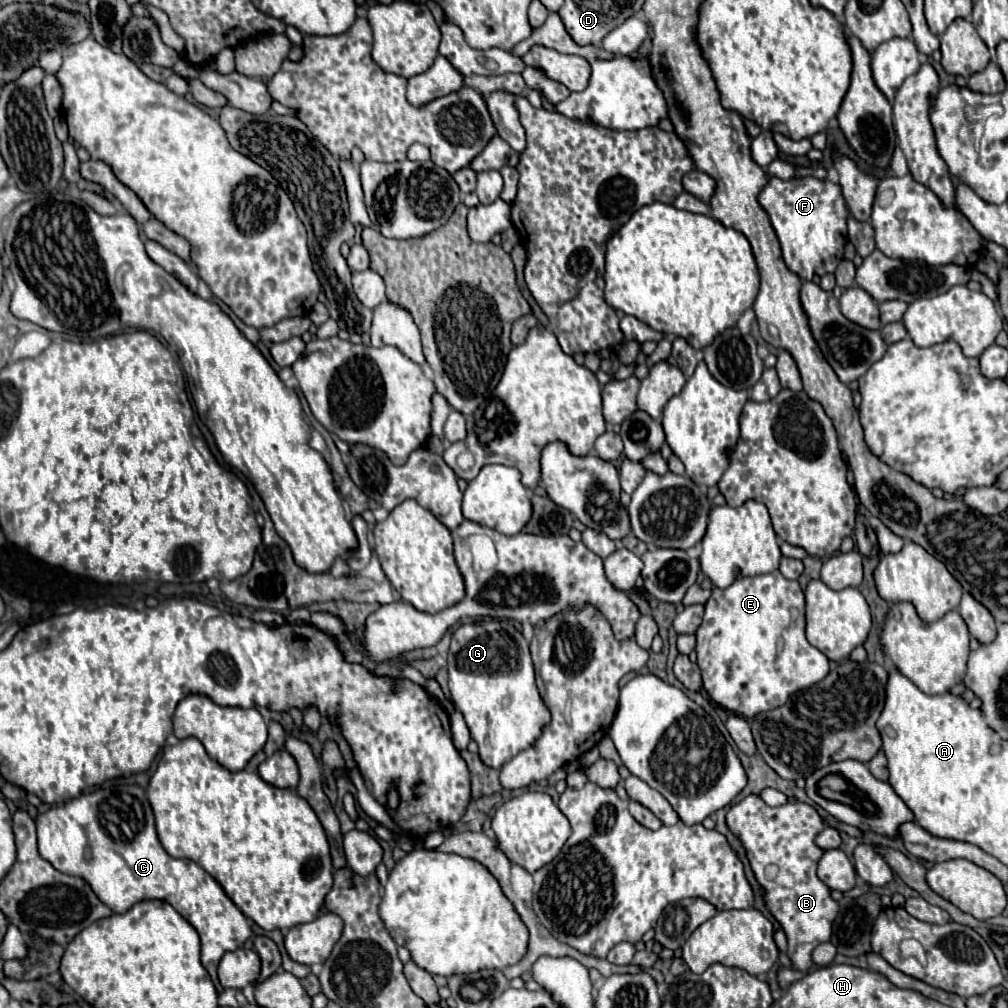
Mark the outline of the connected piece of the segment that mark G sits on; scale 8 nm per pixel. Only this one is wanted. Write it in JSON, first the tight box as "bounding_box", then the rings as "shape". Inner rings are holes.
{"bounding_box":[449,621,549,767],"shape":[[[475,621],[461,625],[449,649],[449,689],[463,713],[485,765],[501,767],[537,741],[549,723],[549,711],[537,691],[535,671],[525,637],[507,621]]]}

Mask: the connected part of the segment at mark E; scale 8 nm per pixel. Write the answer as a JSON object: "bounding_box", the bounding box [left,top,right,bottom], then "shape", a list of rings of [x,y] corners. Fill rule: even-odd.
{"bounding_box":[697,571,829,719],"shape":[[[735,571],[735,581],[727,589],[713,587],[705,603],[703,623],[697,629],[697,665],[703,675],[703,687],[709,697],[723,709],[745,719],[757,713],[781,707],[799,691],[819,683],[829,673],[829,659],[805,639],[805,597],[797,581],[785,579],[779,571],[743,577]]]}

